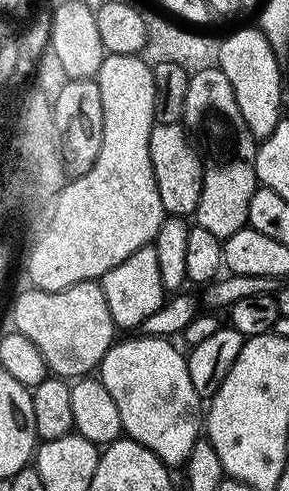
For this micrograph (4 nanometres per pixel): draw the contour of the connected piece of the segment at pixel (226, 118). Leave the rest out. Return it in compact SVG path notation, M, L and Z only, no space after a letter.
M201 69L190 74L181 124L196 134L197 144L204 150L200 203L192 215L193 220L219 239L236 235L236 231L247 228L248 203L252 203L254 190L260 185L254 166L259 142L252 131L248 131L248 123L244 123L244 115L240 115L240 106L232 92L232 83L228 83L228 75L224 75L222 69Z

